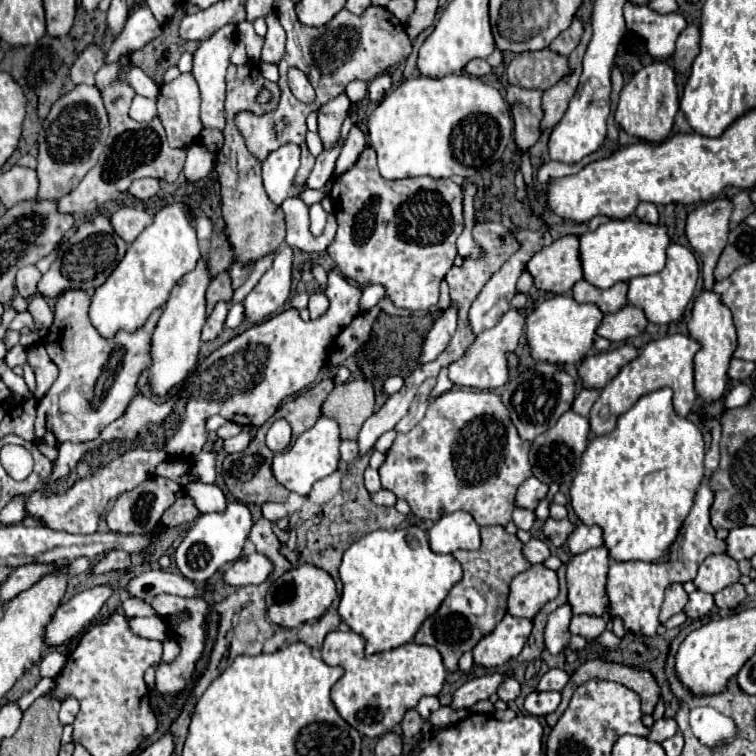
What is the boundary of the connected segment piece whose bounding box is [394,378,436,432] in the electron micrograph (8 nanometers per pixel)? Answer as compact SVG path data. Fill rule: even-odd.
M428 378L428 380L422 382L422 386L420 386L420 390L418 390L418 394L416 394L416 398L414 398L410 410L408 410L408 414L396 424L396 428L394 428L396 432L408 432L422 420L422 416L424 416L424 412L428 408L428 394L434 388L434 384L436 384L436 378Z

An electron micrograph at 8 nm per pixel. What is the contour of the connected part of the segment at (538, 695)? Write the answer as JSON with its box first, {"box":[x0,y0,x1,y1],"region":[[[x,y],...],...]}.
{"box":[524,690,562,716],"region":[[[534,690],[526,696],[524,708],[532,716],[546,716],[546,714],[556,712],[560,700],[562,700],[560,692],[538,692],[538,690]]]}

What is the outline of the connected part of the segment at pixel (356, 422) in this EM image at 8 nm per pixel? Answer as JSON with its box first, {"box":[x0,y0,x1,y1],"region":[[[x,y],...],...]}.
{"box":[324,380,374,440],"region":[[[352,380],[336,386],[324,402],[324,416],[340,420],[342,440],[358,440],[366,418],[374,414],[374,386],[368,380]]]}

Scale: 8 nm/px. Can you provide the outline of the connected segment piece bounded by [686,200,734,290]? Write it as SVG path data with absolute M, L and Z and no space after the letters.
M710 200L688 214L686 236L694 252L702 260L702 278L704 290L714 286L714 266L720 252L728 242L728 224L734 204L730 200Z

